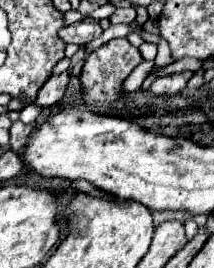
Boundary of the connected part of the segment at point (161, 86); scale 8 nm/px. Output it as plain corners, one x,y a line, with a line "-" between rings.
181,72
181,74
171,74
171,76
163,76
163,78
155,78
155,82
151,84
149,92
153,96
163,96
163,94
177,94
185,90
187,80
191,78
191,72

